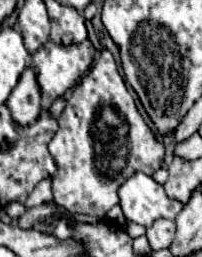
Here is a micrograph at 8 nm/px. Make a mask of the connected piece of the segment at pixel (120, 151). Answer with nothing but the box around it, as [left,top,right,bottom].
[49,50,165,216]

